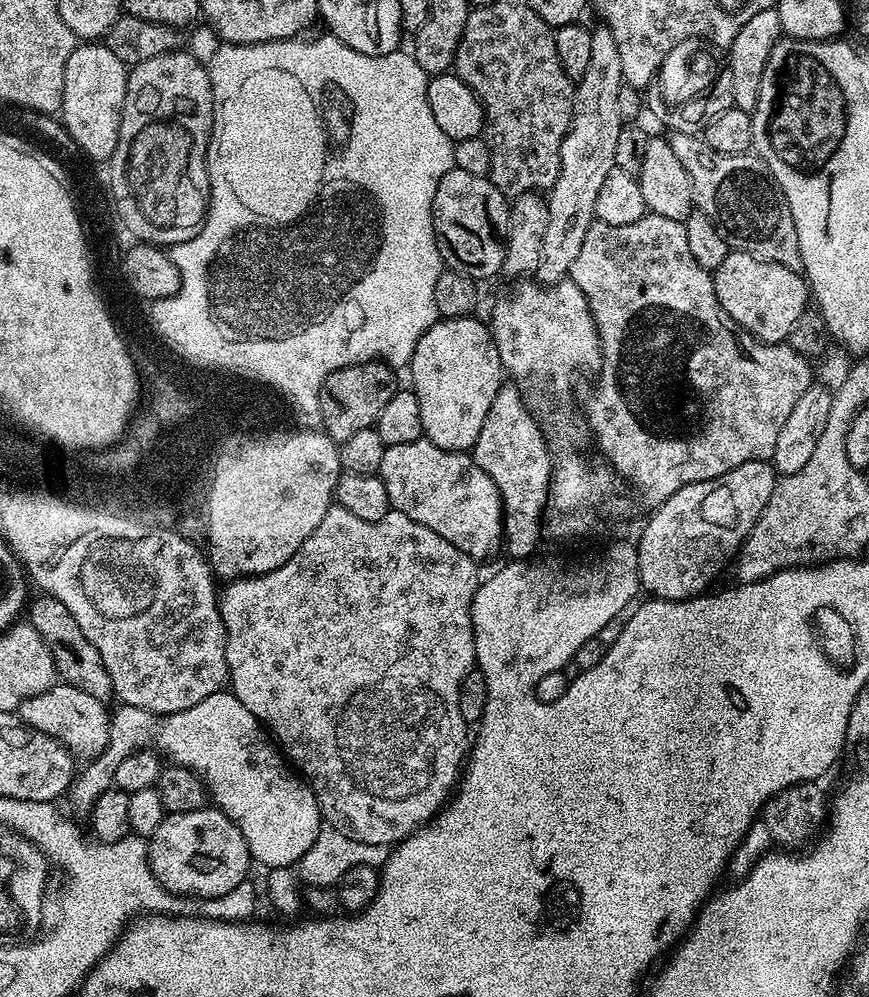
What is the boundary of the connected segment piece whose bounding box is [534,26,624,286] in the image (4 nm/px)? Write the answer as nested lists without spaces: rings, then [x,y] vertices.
[[[593,27],[590,62],[586,65],[586,74],[578,78],[572,121],[562,142],[560,173],[546,192],[549,217],[541,257],[534,271],[535,279],[545,286],[556,284],[571,273],[574,258],[578,258],[582,242],[586,242],[586,234],[596,220],[594,202],[598,202],[598,189],[606,174],[616,167],[614,149],[618,147],[618,130],[622,123],[618,114],[618,90],[623,84],[622,57],[618,55],[614,34],[606,27]]]

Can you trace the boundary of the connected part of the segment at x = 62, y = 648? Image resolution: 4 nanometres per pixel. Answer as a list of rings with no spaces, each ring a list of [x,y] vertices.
[[[51,594],[37,595],[37,600],[31,601],[26,612],[27,623],[31,624],[34,630],[46,642],[46,646],[52,651],[52,657],[56,663],[56,671],[59,679],[66,684],[73,684],[78,690],[86,690],[90,698],[98,698],[105,702],[113,699],[112,682],[110,674],[106,674],[106,666],[102,662],[102,654],[94,650],[90,638],[78,630],[78,622],[74,622],[74,614],[62,606],[57,596]]]

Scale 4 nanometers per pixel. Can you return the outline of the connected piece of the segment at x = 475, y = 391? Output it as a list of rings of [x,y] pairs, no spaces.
[[[469,314],[437,319],[418,338],[410,365],[410,388],[422,409],[424,436],[434,446],[451,452],[468,452],[476,445],[490,402],[494,402],[494,394],[498,394],[506,372],[491,327],[476,318]]]

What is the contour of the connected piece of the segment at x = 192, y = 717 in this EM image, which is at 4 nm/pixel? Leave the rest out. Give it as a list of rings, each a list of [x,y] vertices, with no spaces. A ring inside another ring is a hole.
[[[230,690],[202,698],[190,710],[159,716],[138,706],[120,704],[108,721],[108,747],[72,777],[67,795],[95,798],[113,787],[118,767],[131,752],[155,749],[172,764],[190,768],[203,778],[211,803],[242,830],[253,861],[268,870],[299,865],[322,829],[316,793],[293,769],[279,747]],[[289,768],[289,769],[288,769]],[[292,772],[293,773],[292,773]],[[292,864],[292,865],[291,865]]]

